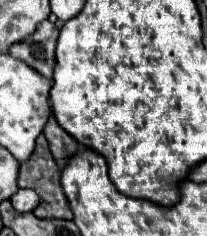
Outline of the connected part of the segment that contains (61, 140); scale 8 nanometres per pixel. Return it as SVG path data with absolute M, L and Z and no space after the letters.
M53 114L49 116L43 134L45 134L45 138L49 142L49 148L51 148L51 152L53 152L53 156L55 156L55 160L57 160L59 166L63 166L65 160L71 154L77 152L77 140L59 126L59 122L55 120Z

